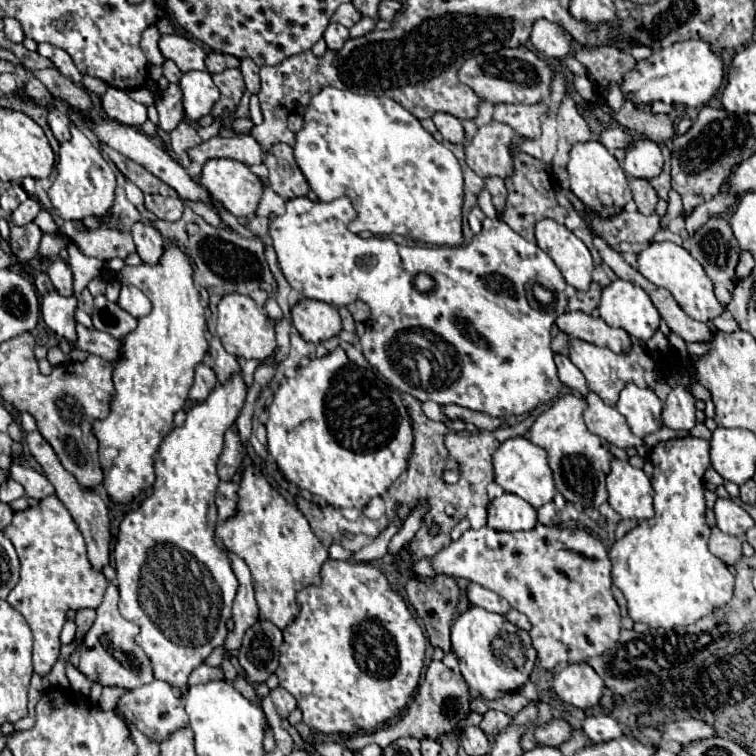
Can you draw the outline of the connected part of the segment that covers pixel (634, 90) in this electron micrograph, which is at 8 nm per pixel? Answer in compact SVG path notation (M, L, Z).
M685 40L657 50L645 62L637 62L637 68L625 76L621 90L623 94L629 94L635 104L641 106L661 100L665 104L685 104L689 108L697 108L705 106L717 94L723 82L723 68L725 62L721 52L715 52L709 42Z

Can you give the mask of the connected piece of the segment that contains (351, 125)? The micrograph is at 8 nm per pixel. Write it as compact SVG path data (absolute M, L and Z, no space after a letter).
M325 86L321 88L321 92L317 96L311 98L309 106L305 108L303 114L303 128L295 134L295 146L293 146L293 154L295 154L295 162L299 166L299 170L303 172L307 184L311 186L311 190L317 194L317 200L321 202L331 202L339 196L347 196L357 212L357 216L349 222L349 230L353 234L359 232L371 232L375 236L385 234L397 234L397 236L405 236L405 238L413 238L425 244L433 244L433 246L461 246L463 244L463 232L461 232L461 208L463 208L463 172L461 166L457 162L457 158L453 156L451 150L447 150L441 142L437 142L421 124L419 120L407 112L399 102L395 102L393 98L387 96L361 96L361 94L353 94L349 90L339 90L333 86Z

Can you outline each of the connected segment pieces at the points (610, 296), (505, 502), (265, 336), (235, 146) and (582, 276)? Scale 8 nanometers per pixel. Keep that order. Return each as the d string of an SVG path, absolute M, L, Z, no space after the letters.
M615 280L603 288L599 314L609 326L625 328L641 342L647 342L661 322L645 290L625 280Z
M503 494L489 504L487 524L499 532L531 530L537 524L535 508L515 494Z
M227 294L217 304L217 336L221 338L223 348L239 358L263 360L275 350L275 330L263 308L259 308L249 296Z
M251 134L233 136L233 138L213 136L207 142L203 142L201 146L189 150L191 160L197 164L205 164L211 158L233 158L247 166L253 166L253 164L263 162L263 154L265 152L263 152L261 144Z
M541 220L535 226L535 238L539 248L557 264L567 284L577 290L589 290L593 258L571 230L555 220Z

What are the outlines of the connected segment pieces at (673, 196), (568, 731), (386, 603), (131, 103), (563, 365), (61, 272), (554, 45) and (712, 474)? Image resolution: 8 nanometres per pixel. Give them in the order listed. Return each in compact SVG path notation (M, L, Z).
M671 190L671 194L669 194L669 208L667 208L665 216L661 216L661 226L663 226L663 228L667 228L667 224L669 224L673 218L681 216L681 214L683 214L681 198L679 198L679 194L677 194L675 190Z
M553 718L551 722L533 728L533 740L539 746L551 746L559 748L563 742L569 742L573 738L575 728L565 718Z
M327 560L321 568L321 584L299 590L297 602L299 614L295 622L283 630L275 676L279 684L295 696L297 708L303 712L303 722L321 734L353 736L357 732L373 732L399 716L417 690L427 638L387 578L365 562Z
M109 86L107 92L101 96L101 102L107 116L113 120L121 120L121 124L129 124L137 128L147 120L147 108L135 102L133 98L129 98L125 90Z
M555 354L555 364L557 364L557 370L559 370L559 378L561 382L571 388L571 390L577 390L579 394L587 394L589 388L587 388L587 382L581 374L581 370L569 360L569 356L565 354Z
M61 258L53 260L47 268L47 276L51 278L55 290L61 296L71 296L73 294L73 272L71 272L71 268L65 260L61 260Z
M537 20L533 24L529 40L539 54L549 58L565 58L571 50L569 34L559 24L549 20Z
M709 467L704 474L705 486L708 490L715 491L715 489L724 483L723 478L715 472L712 467Z

